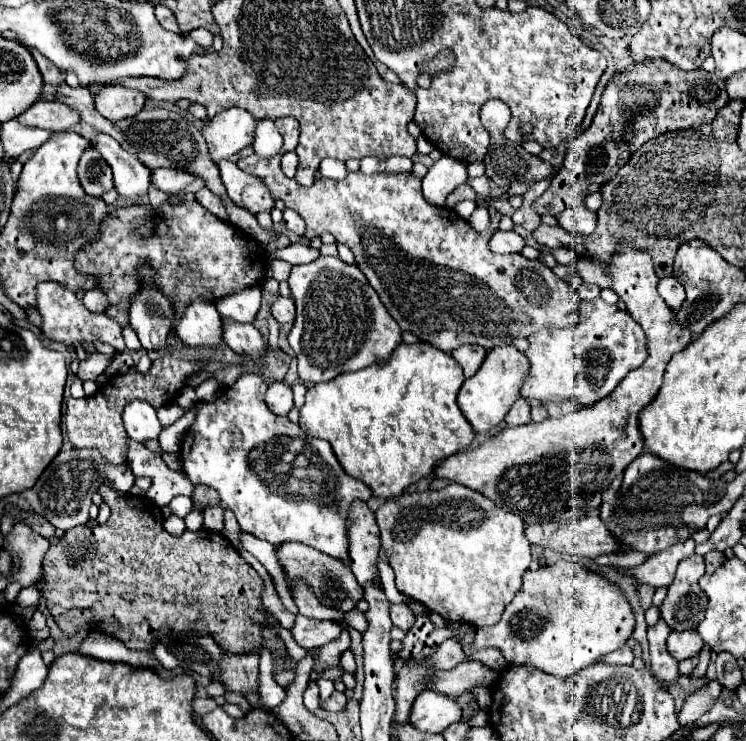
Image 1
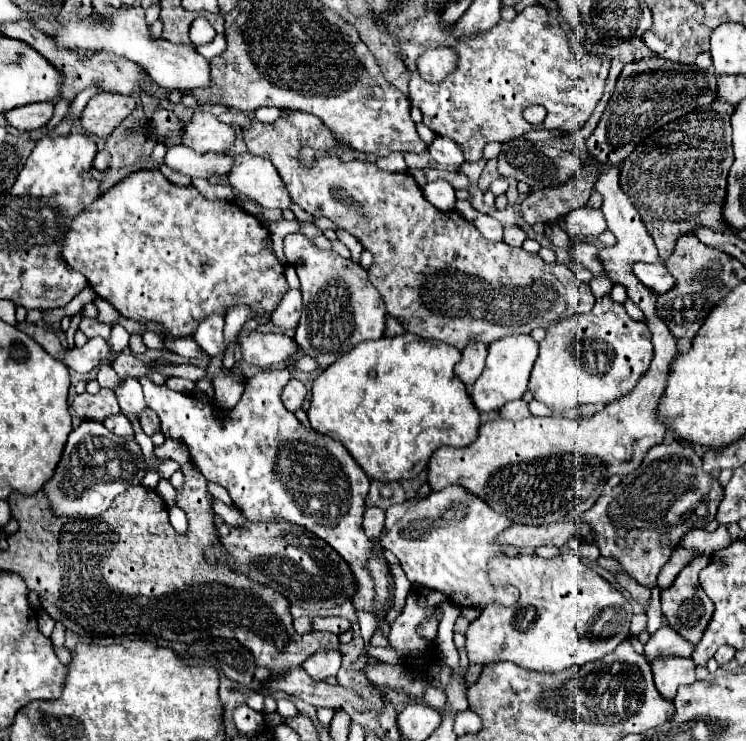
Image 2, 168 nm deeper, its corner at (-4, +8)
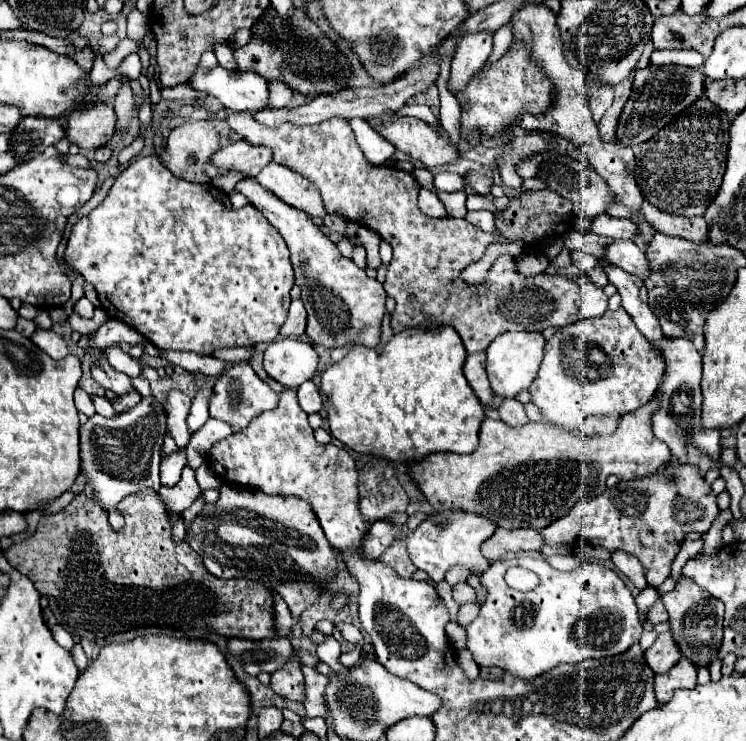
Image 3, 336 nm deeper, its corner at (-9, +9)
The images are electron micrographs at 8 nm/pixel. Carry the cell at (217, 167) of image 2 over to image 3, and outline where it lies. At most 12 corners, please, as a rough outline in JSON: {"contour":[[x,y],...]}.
{"contour":[[247,141],[219,149],[211,163],[221,171],[257,175],[271,161],[267,147]]}

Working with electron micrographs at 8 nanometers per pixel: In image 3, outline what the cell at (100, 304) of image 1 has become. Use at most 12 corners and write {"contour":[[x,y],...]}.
{"contour":[[75,313],[69,317],[73,331],[93,335],[103,321],[81,319]]}

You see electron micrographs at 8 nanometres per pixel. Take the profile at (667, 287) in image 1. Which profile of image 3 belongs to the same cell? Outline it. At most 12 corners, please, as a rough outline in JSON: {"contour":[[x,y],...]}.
{"contour":[[631,239],[607,247],[611,265],[647,279],[647,255]]}

